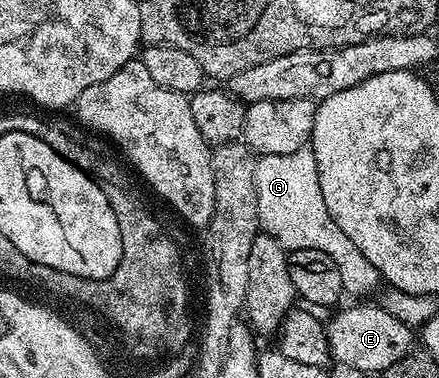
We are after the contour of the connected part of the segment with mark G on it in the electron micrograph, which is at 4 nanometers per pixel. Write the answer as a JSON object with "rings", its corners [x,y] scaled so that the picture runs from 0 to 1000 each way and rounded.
{"rings":[[[706,386],[674,394],[674,405],[585,413],[583,542],[590,603],[638,638],[651,667],[729,659],[729,669],[747,669],[747,680],[774,701],[774,743],[790,783],[825,780],[866,749],[861,714],[843,698],[838,680],[829,680],[829,669],[793,638],[774,595],[756,585],[756,563],[747,563],[747,542],[738,542],[738,511],[729,511],[729,458]]]}

